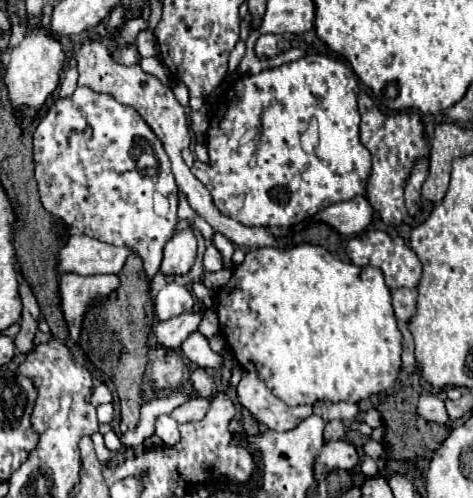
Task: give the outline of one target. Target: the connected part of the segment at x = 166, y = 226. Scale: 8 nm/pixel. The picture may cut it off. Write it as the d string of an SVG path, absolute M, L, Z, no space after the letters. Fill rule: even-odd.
M77 86L71 96L55 100L53 106L45 114L41 114L33 134L33 160L35 178L45 210L63 218L69 226L81 230L91 238L115 246L127 244L141 256L147 280L151 282L159 272L163 246L173 236L173 230L177 226L179 190L171 176L171 162L163 150L161 140L151 132L151 128L147 128L139 112L135 112L135 108L131 106L119 104L115 98L103 92L95 92L87 86ZM155 194L163 194L167 202L171 200L169 210L163 216L155 212Z

